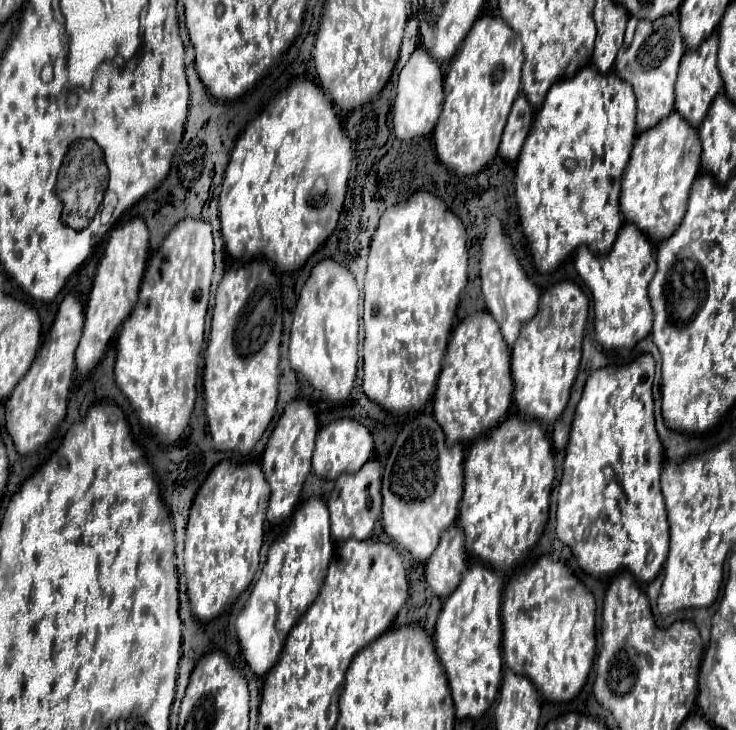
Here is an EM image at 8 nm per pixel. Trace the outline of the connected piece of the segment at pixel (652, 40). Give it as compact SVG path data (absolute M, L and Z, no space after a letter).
M668 14L658 20L640 20L632 46L628 50L624 48L620 50L614 68L620 78L632 84L634 94L638 98L638 118L636 118L638 132L654 128L662 118L672 114L674 82L682 54L684 54L684 42L680 38L676 14Z

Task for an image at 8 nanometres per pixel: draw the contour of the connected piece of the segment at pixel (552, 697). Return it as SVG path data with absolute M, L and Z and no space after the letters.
M542 556L528 568L522 568L506 586L502 602L502 642L506 666L534 682L538 694L546 702L570 702L582 690L594 664L596 634L594 634L594 596L562 562Z

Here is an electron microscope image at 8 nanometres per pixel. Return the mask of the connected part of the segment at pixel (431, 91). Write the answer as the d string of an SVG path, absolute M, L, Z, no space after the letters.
M416 48L398 78L398 94L394 100L394 118L392 118L396 138L412 140L412 138L428 136L438 122L442 104L444 104L442 68L424 48Z

